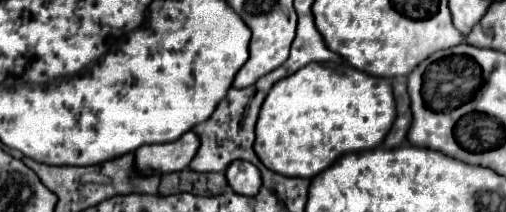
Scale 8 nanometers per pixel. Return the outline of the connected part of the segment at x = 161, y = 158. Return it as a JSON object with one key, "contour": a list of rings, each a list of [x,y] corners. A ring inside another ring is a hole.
{"contour":[[[188,132],[176,142],[166,142],[166,144],[152,144],[152,146],[142,146],[136,150],[136,168],[142,172],[176,172],[184,170],[190,160],[196,156],[196,150],[200,146],[198,134]]]}

